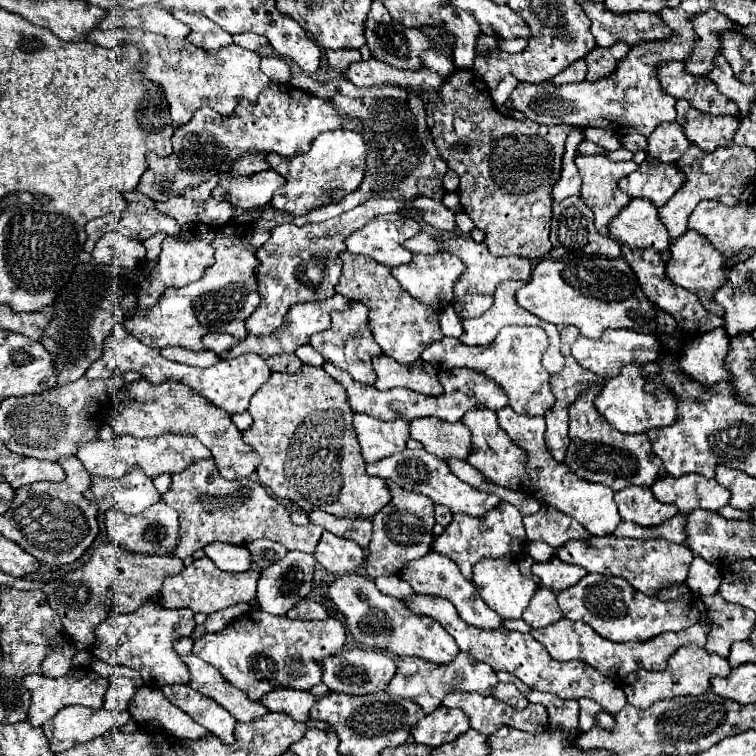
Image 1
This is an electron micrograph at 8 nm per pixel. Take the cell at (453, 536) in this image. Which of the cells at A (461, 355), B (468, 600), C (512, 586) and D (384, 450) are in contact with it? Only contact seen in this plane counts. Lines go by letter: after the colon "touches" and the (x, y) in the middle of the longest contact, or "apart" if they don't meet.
A: apart
B: touches (453, 562)
C: touches (490, 557)
D: apart

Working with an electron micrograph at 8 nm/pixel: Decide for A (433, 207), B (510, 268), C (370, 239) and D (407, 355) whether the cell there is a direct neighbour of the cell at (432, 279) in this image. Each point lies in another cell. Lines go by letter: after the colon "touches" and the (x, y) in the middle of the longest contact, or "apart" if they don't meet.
A: apart
B: touches (462, 272)
C: touches (404, 264)
D: touches (411, 294)

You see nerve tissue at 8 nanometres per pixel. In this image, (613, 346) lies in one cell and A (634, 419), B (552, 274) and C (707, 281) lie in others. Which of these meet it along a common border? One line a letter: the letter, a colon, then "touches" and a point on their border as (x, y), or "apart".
A: touches (622, 368)
B: touches (618, 328)
C: apart

